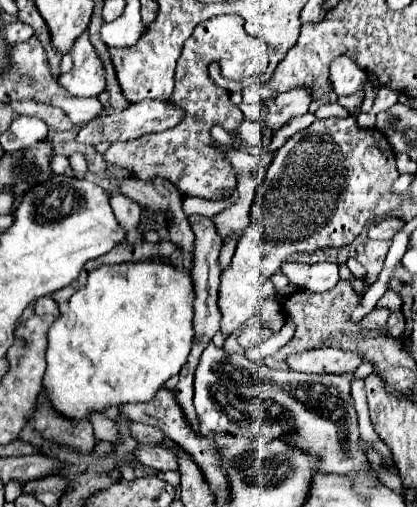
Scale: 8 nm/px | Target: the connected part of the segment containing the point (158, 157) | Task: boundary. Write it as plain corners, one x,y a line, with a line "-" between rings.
217,16
217,18
211,18
209,22
203,22
201,26
195,28
195,32
189,36
189,40
183,44
183,52
181,52
181,58
177,60
175,71
175,87
172,96
169,98
169,102
183,108
185,116
183,116
183,122
171,130
165,130
165,132
159,132
159,134
145,134
133,142
115,142
109,146
109,150
105,152
105,162
111,164
111,166
119,166
119,168
125,168
131,172
133,178
139,178
139,180
145,180
145,182
151,182
155,178
165,178
169,180
183,196
197,196
197,198
205,198
205,200
227,200
227,198
233,198
235,196
235,188
237,188
237,178
235,178
235,172
233,172
233,166
231,162
225,158
225,146
223,144
217,144
213,138
211,138
211,128
215,124
223,126
223,130
227,130
231,136
233,136
233,146
229,146
229,150
239,150
239,148
245,148
247,144
239,138
237,134
237,128
243,120
243,114
237,106
231,104
229,100
229,92
225,92
223,88
215,86
211,82
211,78
208,74
209,62
219,62
221,64
221,70
223,72
261,72
261,68
267,68
267,44
261,40
261,38
253,38
249,34
243,32
243,20
239,16

